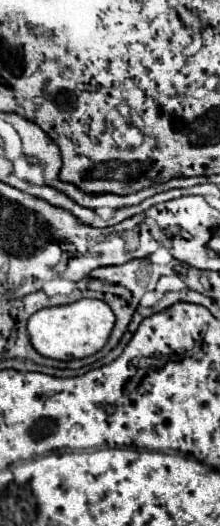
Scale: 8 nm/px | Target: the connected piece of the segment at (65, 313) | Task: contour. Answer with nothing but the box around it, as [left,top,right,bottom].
[27,299,115,359]

